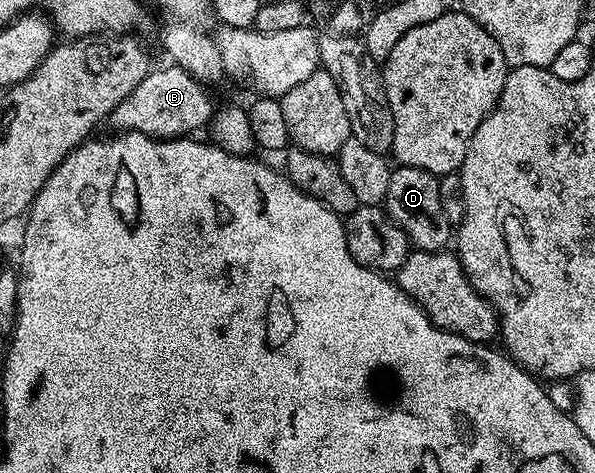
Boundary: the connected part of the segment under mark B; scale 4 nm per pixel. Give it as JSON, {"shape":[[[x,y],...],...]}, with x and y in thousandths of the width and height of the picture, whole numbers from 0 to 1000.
{"shape":[[[279,135],[274,148],[266,144],[254,146],[249,161],[242,161],[242,169],[235,169],[235,178],[229,178],[229,186],[222,186],[222,195],[215,195],[215,203],[208,203],[208,211],[202,211],[202,220],[195,220],[195,228],[185,239],[183,264],[192,264],[193,277],[222,277],[247,283],[250,292],[277,296],[282,292],[311,292],[324,285],[326,275],[351,268],[361,239],[363,222],[353,209],[353,199],[345,180],[334,173],[331,165],[321,161],[314,148],[306,148],[301,140]]]}

